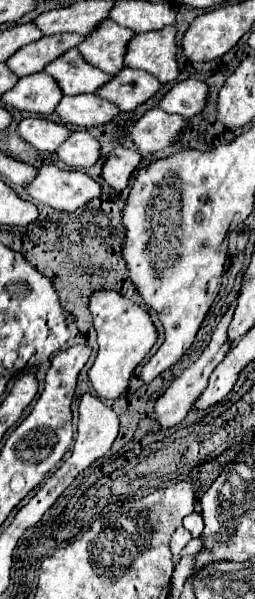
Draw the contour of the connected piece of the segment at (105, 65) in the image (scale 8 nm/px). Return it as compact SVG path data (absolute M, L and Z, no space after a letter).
M104 20L104 24L100 24L100 28L92 32L92 36L84 38L84 44L80 44L78 52L82 52L88 64L114 76L124 66L126 44L132 36L132 30L122 28L112 20Z

